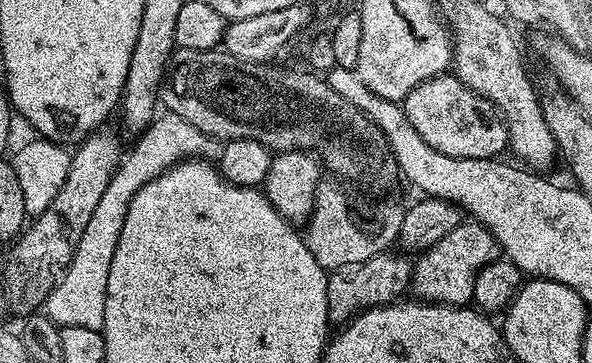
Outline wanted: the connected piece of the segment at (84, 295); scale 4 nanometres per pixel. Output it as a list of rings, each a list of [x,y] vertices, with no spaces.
[[[162,112],[155,117],[149,128],[137,138],[138,143],[130,151],[121,155],[118,169],[114,171],[108,188],[104,188],[104,196],[100,196],[100,204],[96,204],[96,212],[92,212],[92,220],[88,220],[88,228],[84,228],[84,236],[80,236],[80,244],[72,256],[72,260],[62,271],[54,283],[44,303],[44,313],[59,328],[75,326],[76,328],[92,328],[101,330],[104,324],[104,296],[108,292],[108,268],[112,268],[112,256],[116,256],[116,244],[120,240],[120,228],[124,228],[124,216],[128,216],[128,204],[156,176],[165,170],[171,170],[177,162],[185,162],[195,156],[214,160],[221,155],[223,143],[210,134],[200,132],[193,124],[188,124],[180,116]]]

